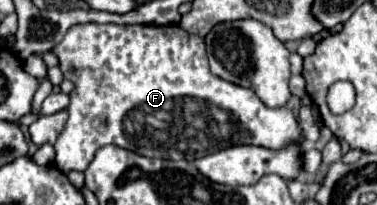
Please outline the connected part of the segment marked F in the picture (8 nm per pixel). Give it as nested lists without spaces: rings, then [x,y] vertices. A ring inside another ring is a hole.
[[[74,25],[52,51],[60,59],[64,79],[74,81],[76,85],[70,93],[70,117],[66,129],[54,143],[54,163],[62,173],[86,171],[94,153],[104,145],[118,145],[144,157],[196,161],[202,155],[230,145],[262,145],[268,149],[280,149],[290,141],[302,141],[302,131],[290,109],[266,109],[254,91],[214,77],[208,69],[204,39],[186,33],[182,27]]]

